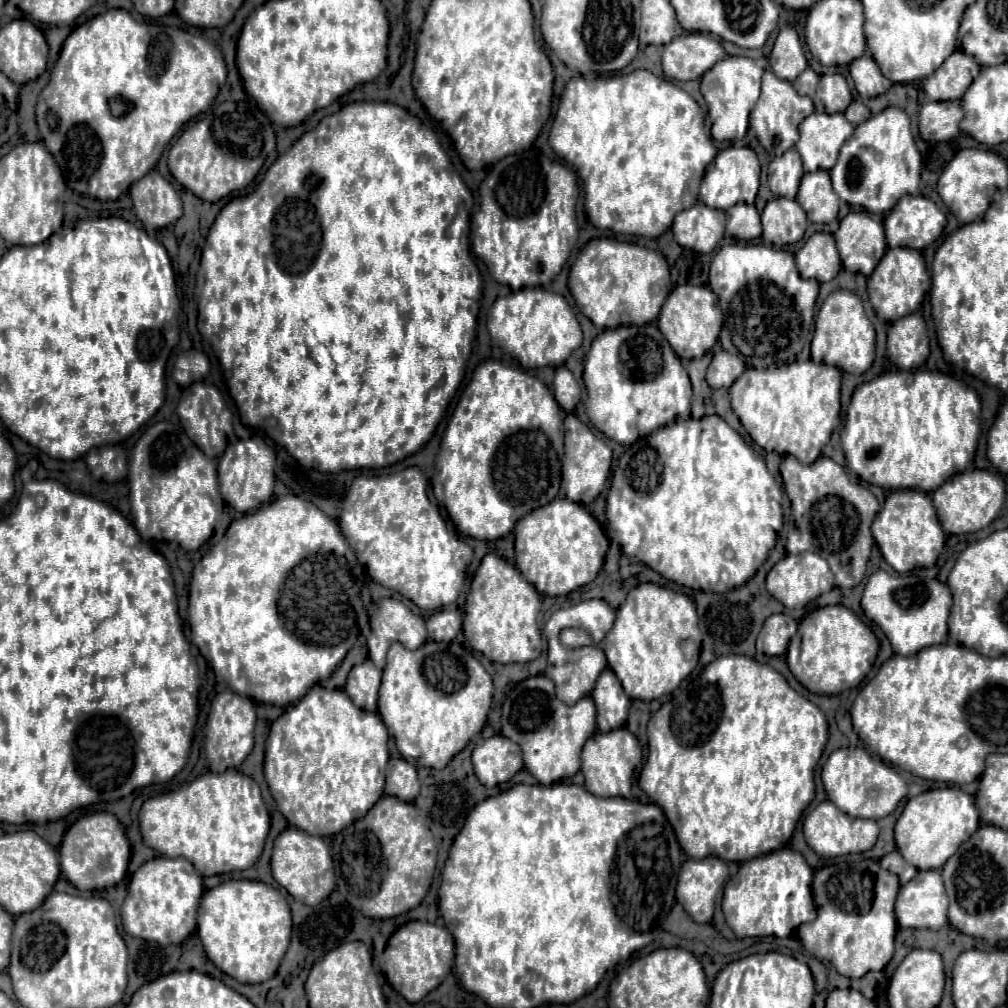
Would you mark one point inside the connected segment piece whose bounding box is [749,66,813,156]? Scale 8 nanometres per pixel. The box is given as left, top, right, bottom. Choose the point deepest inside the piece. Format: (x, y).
(775, 119)

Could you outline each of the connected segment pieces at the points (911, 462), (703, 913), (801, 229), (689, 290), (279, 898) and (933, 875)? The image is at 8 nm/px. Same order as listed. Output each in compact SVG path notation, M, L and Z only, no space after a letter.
M925 368L885 372L869 382L859 384L851 396L845 428L841 432L841 446L847 458L847 466L861 480L885 490L919 488L923 492L933 492L949 476L963 472L971 462L981 430L979 414L981 404L977 392L949 374L931 372Z
M717 856L703 860L685 860L679 874L675 898L695 922L711 922L715 898L723 890L727 878L729 868Z
M773 198L767 202L763 214L763 244L781 248L803 238L807 228L807 214L799 208L797 200Z
M691 284L677 286L669 294L659 314L659 330L663 332L663 336L667 338L667 342L681 360L701 358L705 352L709 352L719 338L721 326L723 326L723 314L717 304L717 296L707 286L691 286Z
M227 880L201 898L197 934L209 960L239 982L265 982L275 972L289 948L291 912L283 894L257 880Z
M919 872L901 886L895 900L895 916L900 928L931 928L947 926L947 894L941 872Z

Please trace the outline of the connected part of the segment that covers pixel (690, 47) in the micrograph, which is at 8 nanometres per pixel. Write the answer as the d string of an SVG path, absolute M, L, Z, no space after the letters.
M685 34L663 46L663 72L673 80L695 80L727 54L719 40L705 34Z

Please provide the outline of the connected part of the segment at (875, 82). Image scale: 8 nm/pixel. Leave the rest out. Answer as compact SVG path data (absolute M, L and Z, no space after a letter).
M869 54L853 60L849 64L849 74L855 82L857 92L867 98L883 94L892 85L891 81L879 72L879 66L875 64L875 60Z

